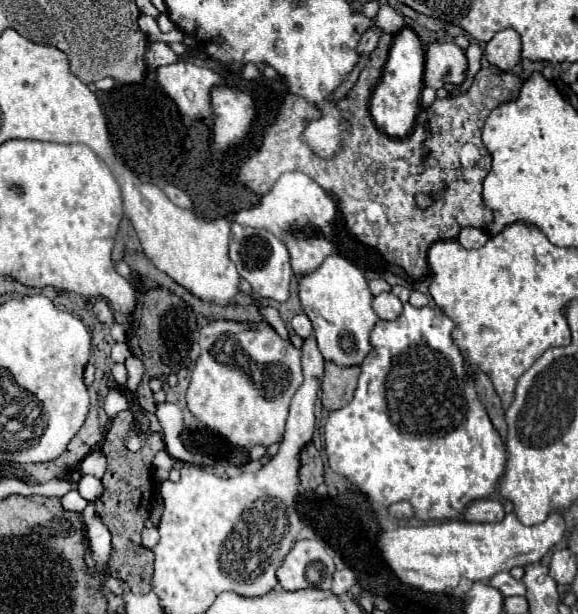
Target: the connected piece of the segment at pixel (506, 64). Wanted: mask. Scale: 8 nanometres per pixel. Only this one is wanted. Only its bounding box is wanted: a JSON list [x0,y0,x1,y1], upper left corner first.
[485,28,521,70]

